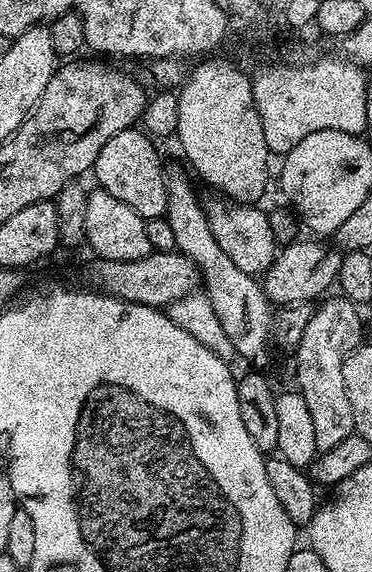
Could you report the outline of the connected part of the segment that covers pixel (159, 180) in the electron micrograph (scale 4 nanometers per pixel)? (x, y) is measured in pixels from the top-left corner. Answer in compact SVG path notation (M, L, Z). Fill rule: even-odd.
M137 127L125 128L100 146L92 169L92 176L98 179L97 187L112 194L112 198L119 202L124 202L124 206L136 210L136 214L140 214L140 218L147 222L163 219L168 206L168 172L165 167L162 169L157 147L159 145L145 131Z

